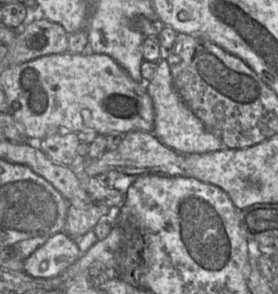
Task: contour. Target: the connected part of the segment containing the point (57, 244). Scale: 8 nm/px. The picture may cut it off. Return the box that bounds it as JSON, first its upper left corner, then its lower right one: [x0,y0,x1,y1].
[23,232,81,278]

